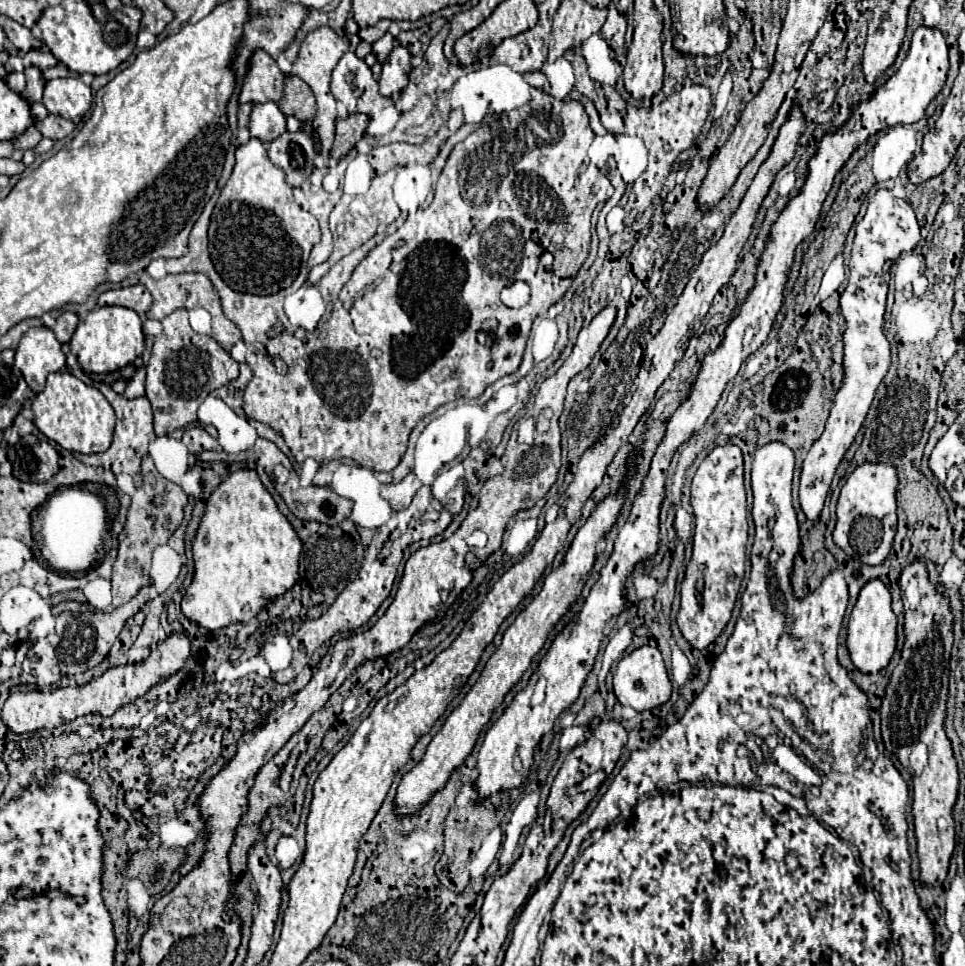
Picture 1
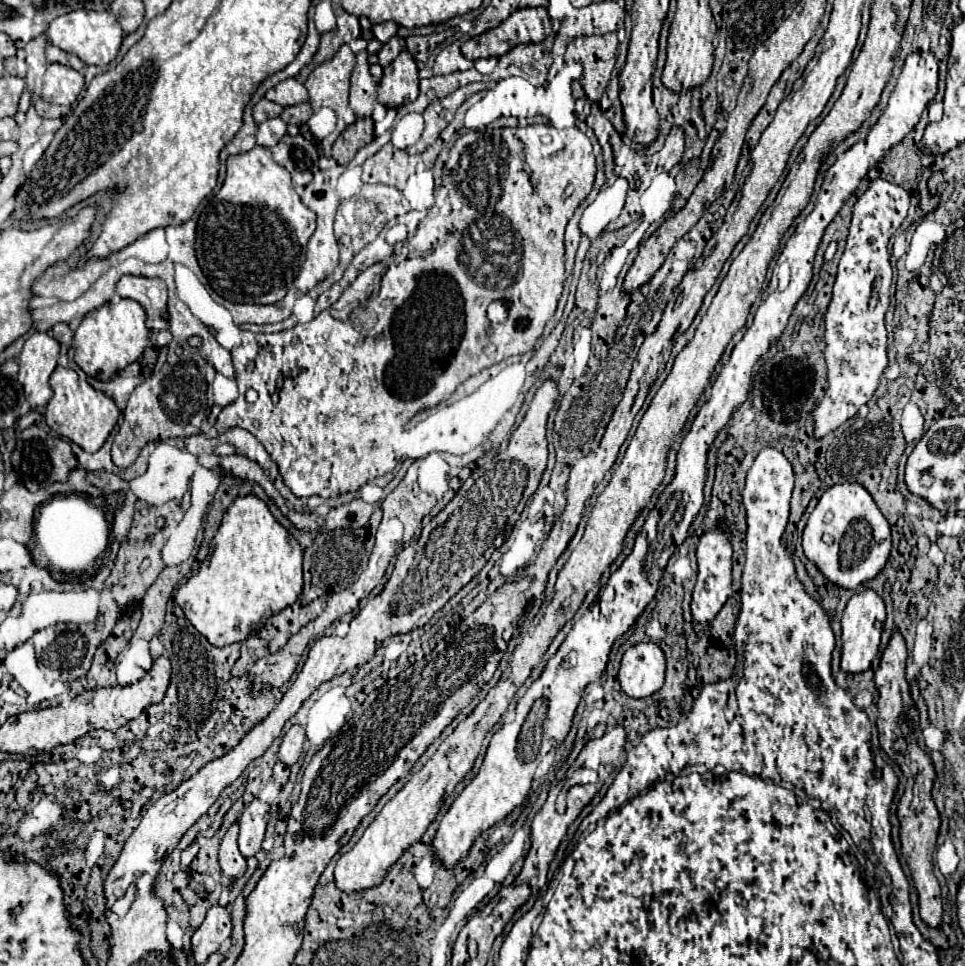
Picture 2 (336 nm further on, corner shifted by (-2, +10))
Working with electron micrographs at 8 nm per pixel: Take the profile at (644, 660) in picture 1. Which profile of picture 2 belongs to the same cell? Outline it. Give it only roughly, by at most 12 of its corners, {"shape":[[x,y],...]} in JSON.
{"shape":[[653,642],[631,646],[619,670],[631,698],[655,694],[665,654]]}

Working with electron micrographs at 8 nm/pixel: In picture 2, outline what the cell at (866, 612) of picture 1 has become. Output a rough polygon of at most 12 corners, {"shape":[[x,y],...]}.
{"shape":[[853,594],[841,616],[841,670],[865,672],[879,652],[885,604]]}

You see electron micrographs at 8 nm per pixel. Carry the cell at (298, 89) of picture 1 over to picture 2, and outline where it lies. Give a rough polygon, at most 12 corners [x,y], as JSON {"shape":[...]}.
{"shape":[[309,104],[287,106],[281,114],[285,124],[301,126],[311,118]]}

